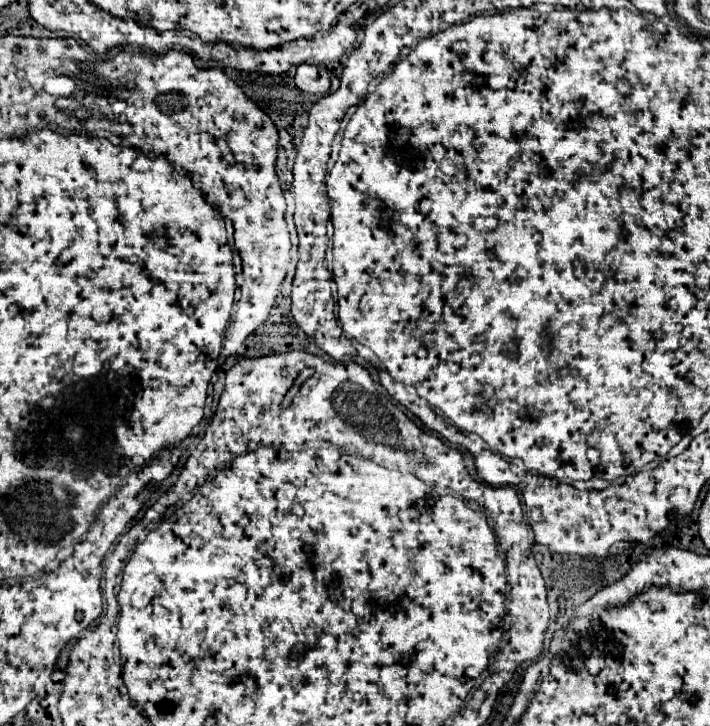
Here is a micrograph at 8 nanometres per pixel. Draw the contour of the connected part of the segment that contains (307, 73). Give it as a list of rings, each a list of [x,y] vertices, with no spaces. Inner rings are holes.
[[[300,64],[296,70],[296,86],[302,92],[310,92],[310,94],[326,94],[330,90],[330,78],[328,72],[322,68],[312,68],[308,64]]]

